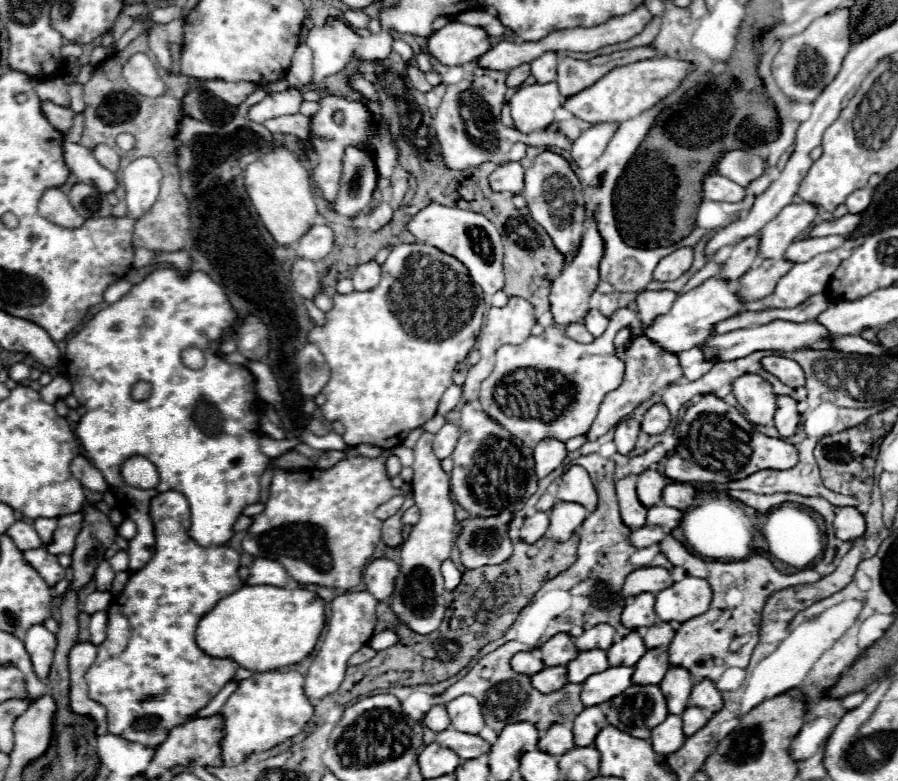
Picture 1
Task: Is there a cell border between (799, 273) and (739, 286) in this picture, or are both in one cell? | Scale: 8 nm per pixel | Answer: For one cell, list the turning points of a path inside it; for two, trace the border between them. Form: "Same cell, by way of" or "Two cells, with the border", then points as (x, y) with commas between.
Two cells, with the border (770, 297), (780, 278), (790, 271), (793, 264)

